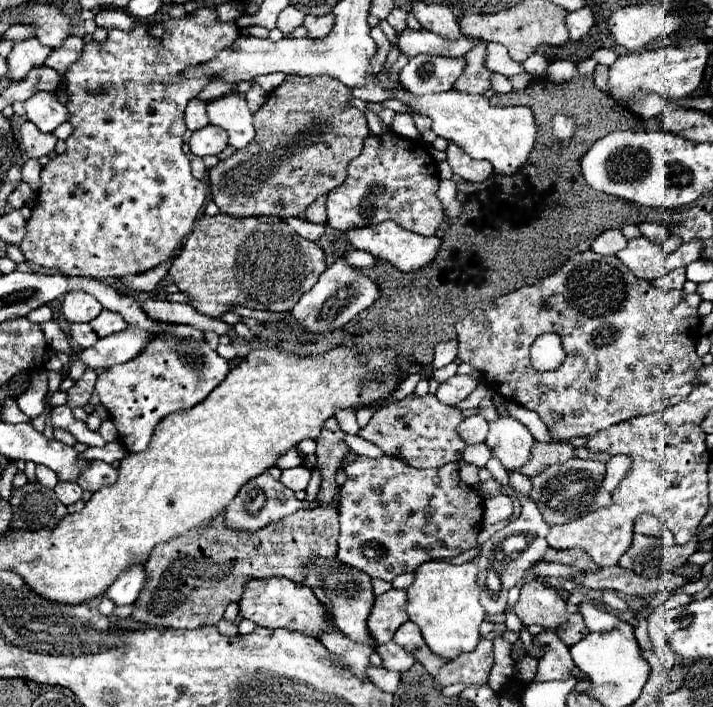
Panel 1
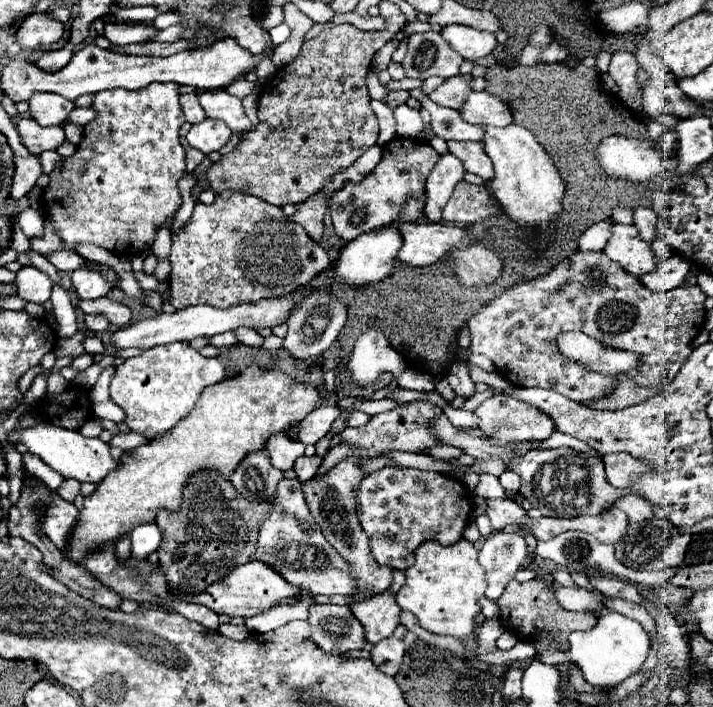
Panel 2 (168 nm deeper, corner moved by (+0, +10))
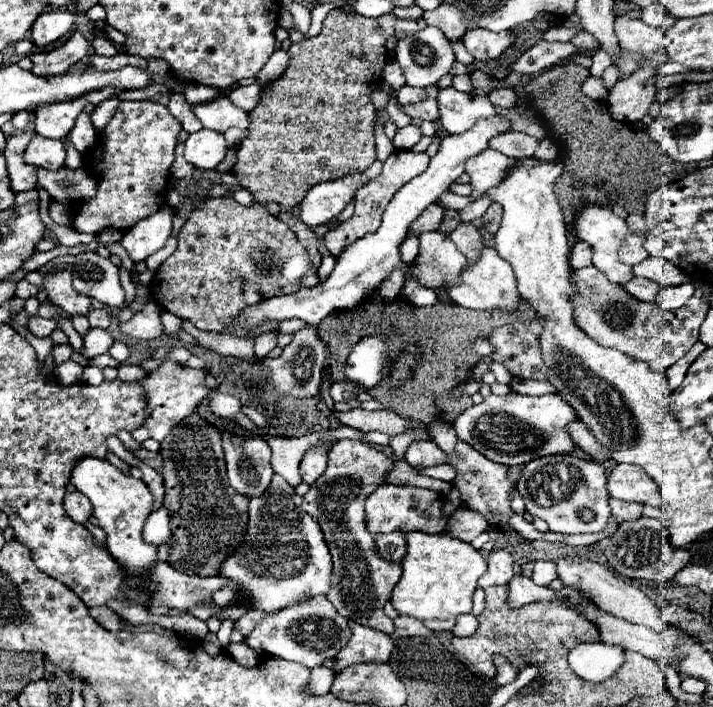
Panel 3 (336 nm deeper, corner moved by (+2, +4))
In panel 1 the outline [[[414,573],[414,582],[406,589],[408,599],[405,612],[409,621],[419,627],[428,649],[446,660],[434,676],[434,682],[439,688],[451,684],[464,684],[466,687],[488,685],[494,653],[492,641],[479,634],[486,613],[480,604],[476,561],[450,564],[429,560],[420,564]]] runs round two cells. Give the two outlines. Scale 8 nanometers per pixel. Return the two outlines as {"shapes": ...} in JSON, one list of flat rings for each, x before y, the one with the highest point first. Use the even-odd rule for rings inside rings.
{"shapes":[[[429,560,420,564,414,573,414,582,406,589,408,599,405,612,408,614,409,621,419,627,428,649,446,661,456,660,461,654,473,651,482,638,481,634,479,634,479,627,483,620,486,620,485,610,480,604,476,561,473,560,464,564,450,564,450,562,441,560]],[[482,637,473,651,461,654,456,660,446,661,434,676,434,682,439,688,451,684,464,684,466,687,488,685,489,674,494,664,493,657,492,641]]]}

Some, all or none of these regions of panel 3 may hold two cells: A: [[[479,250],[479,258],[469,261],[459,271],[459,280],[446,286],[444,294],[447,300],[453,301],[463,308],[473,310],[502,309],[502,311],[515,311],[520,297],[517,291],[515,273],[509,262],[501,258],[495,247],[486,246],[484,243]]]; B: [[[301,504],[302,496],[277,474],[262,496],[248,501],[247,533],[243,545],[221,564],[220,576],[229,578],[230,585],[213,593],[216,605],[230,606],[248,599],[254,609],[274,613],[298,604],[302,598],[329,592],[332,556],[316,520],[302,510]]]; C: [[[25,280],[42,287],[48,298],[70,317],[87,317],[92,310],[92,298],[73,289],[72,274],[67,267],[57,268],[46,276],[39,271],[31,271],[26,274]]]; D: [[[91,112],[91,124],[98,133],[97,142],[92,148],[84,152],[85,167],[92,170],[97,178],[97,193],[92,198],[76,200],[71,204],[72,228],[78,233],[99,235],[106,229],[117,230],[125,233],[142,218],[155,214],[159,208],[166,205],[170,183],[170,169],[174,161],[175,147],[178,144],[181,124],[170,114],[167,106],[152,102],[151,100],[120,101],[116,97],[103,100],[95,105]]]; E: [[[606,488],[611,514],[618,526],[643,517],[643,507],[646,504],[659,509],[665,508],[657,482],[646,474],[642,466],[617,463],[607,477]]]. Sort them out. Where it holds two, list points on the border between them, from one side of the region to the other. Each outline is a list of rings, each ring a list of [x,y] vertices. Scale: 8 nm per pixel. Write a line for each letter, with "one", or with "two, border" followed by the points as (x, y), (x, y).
A: one
B: one
C: one
D: two, border (120, 101), (113, 110), (108, 122), (98, 133)
E: two, border (609, 497), (639, 501), (644, 504)

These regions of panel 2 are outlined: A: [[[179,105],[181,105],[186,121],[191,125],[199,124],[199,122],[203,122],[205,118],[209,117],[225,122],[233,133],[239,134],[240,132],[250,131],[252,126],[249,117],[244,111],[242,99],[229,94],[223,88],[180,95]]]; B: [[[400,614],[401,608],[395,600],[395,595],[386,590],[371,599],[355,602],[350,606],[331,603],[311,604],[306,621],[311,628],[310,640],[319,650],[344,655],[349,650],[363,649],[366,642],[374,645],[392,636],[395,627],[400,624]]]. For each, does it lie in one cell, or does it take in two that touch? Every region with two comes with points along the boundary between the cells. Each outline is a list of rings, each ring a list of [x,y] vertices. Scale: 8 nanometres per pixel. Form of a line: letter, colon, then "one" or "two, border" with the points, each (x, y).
A: two, border (198, 92), (199, 105), (207, 117)
B: two, border (350, 606), (350, 611), (363, 628), (363, 636), (366, 641)

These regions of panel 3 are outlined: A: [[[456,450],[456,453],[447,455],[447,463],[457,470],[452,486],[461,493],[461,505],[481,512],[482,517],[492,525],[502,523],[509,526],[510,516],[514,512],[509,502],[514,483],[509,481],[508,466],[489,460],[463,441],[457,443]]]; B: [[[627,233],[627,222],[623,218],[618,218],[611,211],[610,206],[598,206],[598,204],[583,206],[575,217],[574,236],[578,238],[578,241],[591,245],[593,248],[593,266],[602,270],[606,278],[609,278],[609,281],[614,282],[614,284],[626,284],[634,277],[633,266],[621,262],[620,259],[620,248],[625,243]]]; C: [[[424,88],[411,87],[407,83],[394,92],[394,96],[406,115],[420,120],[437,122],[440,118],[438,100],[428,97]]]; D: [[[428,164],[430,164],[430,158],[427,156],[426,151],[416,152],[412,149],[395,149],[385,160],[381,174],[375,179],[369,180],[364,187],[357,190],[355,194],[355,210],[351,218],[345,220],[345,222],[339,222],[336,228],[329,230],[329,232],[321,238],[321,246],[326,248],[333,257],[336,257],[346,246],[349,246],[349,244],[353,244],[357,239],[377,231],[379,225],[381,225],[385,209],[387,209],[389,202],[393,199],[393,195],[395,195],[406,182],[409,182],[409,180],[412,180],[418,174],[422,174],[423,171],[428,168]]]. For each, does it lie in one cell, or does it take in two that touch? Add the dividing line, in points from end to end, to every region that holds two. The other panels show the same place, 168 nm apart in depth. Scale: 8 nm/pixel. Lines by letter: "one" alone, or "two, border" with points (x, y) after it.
A: one
B: one
C: two, border (428, 97), (414, 103), (400, 105)
D: one

